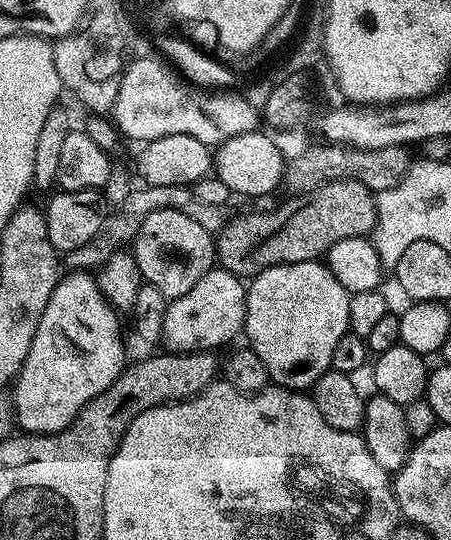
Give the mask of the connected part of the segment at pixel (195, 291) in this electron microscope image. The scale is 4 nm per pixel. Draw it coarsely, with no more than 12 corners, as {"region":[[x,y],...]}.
{"region":[[215,266],[167,303],[174,354],[229,345],[246,323],[247,285]]}

